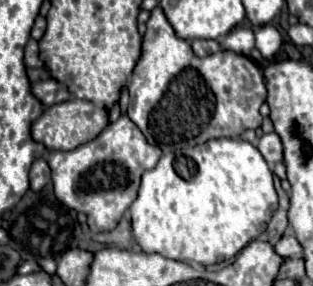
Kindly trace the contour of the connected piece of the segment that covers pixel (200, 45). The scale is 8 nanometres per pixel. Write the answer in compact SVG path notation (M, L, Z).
M194 39L190 45L198 57L206 57L206 55L216 53L220 49L218 39Z

